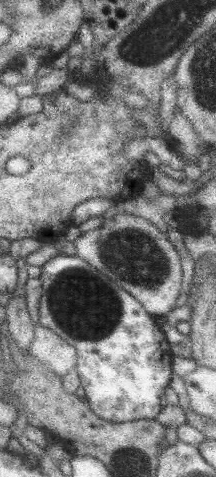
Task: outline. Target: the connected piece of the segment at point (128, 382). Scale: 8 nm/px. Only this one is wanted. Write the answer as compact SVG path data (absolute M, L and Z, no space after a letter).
M59 253L53 256L53 258L43 264L39 278L42 282L42 293L39 301L39 322L37 324L51 329L51 331L57 334L57 337L61 337L62 340L65 340L65 342L71 344L77 350L76 370L91 410L99 418L115 423L154 419L162 411L161 396L164 394L167 386L170 386L173 374L172 364L174 355L171 351L172 344L167 341L162 328L154 322L153 314L147 312L145 307L132 294L129 294L124 288L121 288L114 280L100 273L99 270L77 255L71 256L66 253Z

